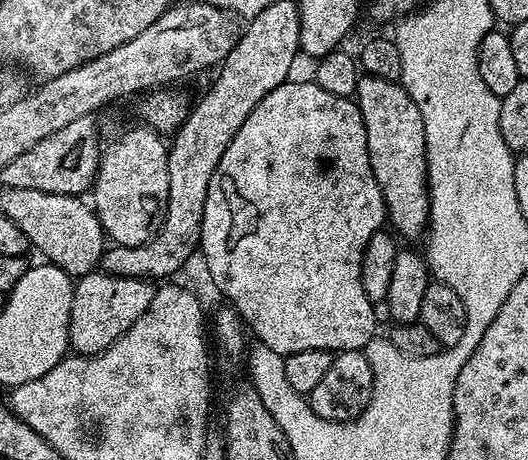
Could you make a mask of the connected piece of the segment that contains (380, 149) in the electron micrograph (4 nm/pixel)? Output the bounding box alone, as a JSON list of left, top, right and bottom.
[353,74,431,237]

